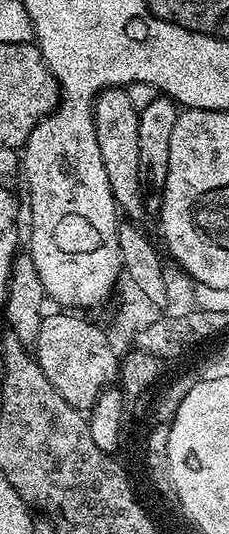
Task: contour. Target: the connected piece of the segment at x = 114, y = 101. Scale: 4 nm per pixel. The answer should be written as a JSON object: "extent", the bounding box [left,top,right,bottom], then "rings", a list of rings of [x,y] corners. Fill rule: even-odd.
{"extent":[94,88,148,223],"rings":[[[126,88],[104,89],[95,100],[94,130],[97,131],[97,145],[101,150],[102,162],[105,165],[105,173],[108,176],[111,194],[114,195],[118,210],[128,216],[130,222],[141,223],[148,216],[146,198],[140,187],[140,175],[138,174],[138,122],[139,111],[133,107]]]}

